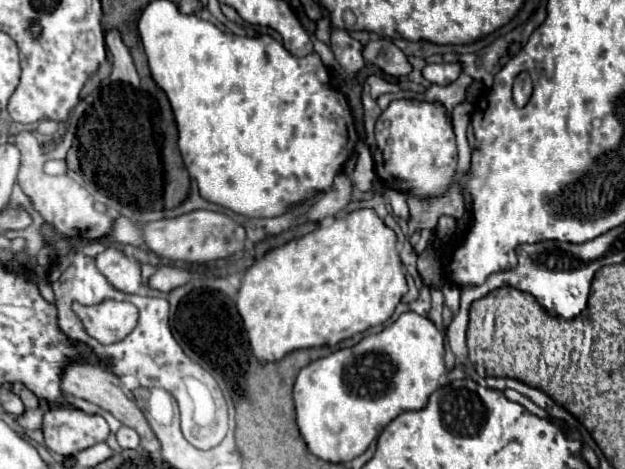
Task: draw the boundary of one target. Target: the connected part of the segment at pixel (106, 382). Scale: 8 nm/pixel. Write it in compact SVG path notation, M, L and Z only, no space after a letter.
M85 360L85 362L69 362L65 368L63 368L63 374L61 374L61 390L65 394L73 394L77 398L83 398L83 400L89 400L97 406L101 406L103 410L111 412L119 422L123 422L125 426L137 430L137 434L141 436L141 446L149 452L157 452L159 450L159 442L155 438L155 434L151 432L143 412L139 410L139 406L135 404L135 398L131 394L131 390L127 390L123 386L123 382L111 374L107 368L103 368L101 364L93 362L93 360Z

